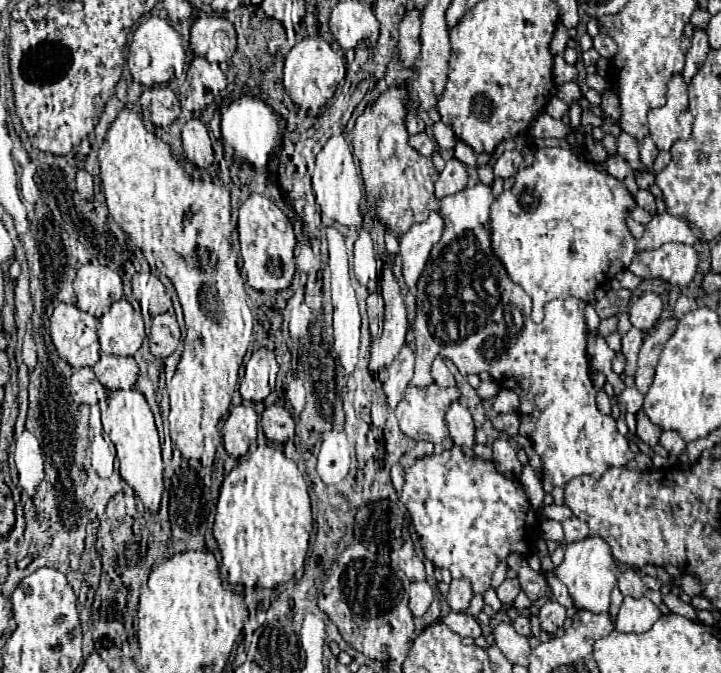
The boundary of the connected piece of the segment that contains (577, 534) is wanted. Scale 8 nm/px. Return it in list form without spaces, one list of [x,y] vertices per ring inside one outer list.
[[[568,518],[562,522],[562,526],[564,526],[564,536],[566,536],[564,544],[570,544],[570,542],[576,542],[576,540],[590,536],[586,522],[582,522],[580,518]]]

